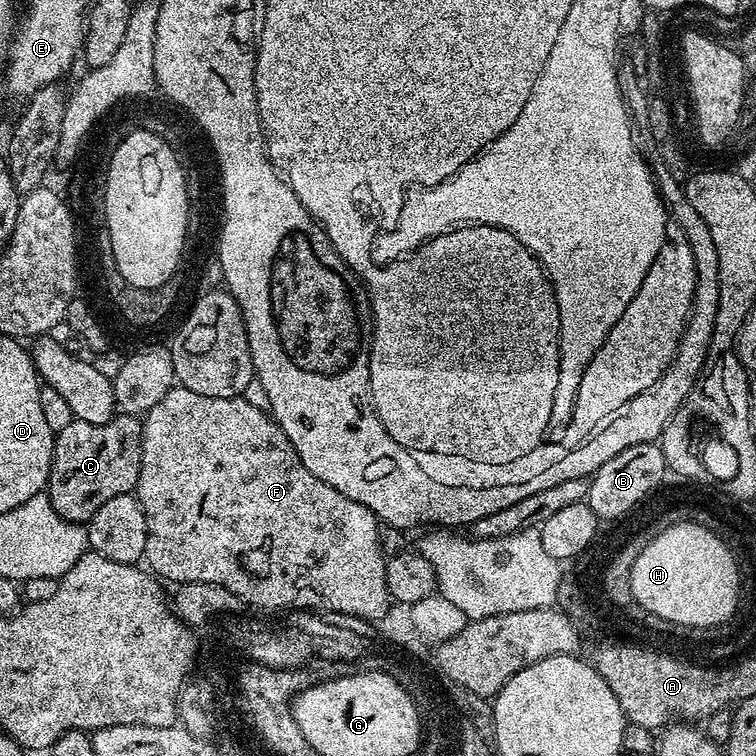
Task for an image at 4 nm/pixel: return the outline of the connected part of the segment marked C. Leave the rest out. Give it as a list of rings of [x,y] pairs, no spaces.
[[[117,414],[111,420],[107,420],[104,424],[87,424],[85,420],[73,419],[70,426],[62,426],[62,430],[55,433],[56,445],[54,446],[54,454],[52,455],[52,469],[48,475],[48,486],[46,495],[50,503],[54,506],[54,510],[58,510],[58,514],[67,520],[75,520],[77,522],[87,522],[98,510],[98,506],[102,506],[102,502],[110,502],[110,498],[118,498],[119,496],[129,495],[135,489],[138,482],[138,474],[140,473],[140,459],[142,458],[142,442],[144,441],[144,426],[137,417],[127,414]]]

